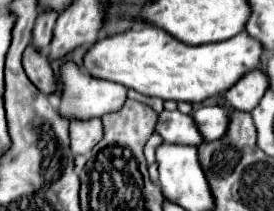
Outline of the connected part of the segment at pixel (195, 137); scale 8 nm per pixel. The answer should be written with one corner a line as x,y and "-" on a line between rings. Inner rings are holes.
162,111
158,115
156,131
166,143
200,147
204,143
198,127
194,127
192,115
182,115
180,111

